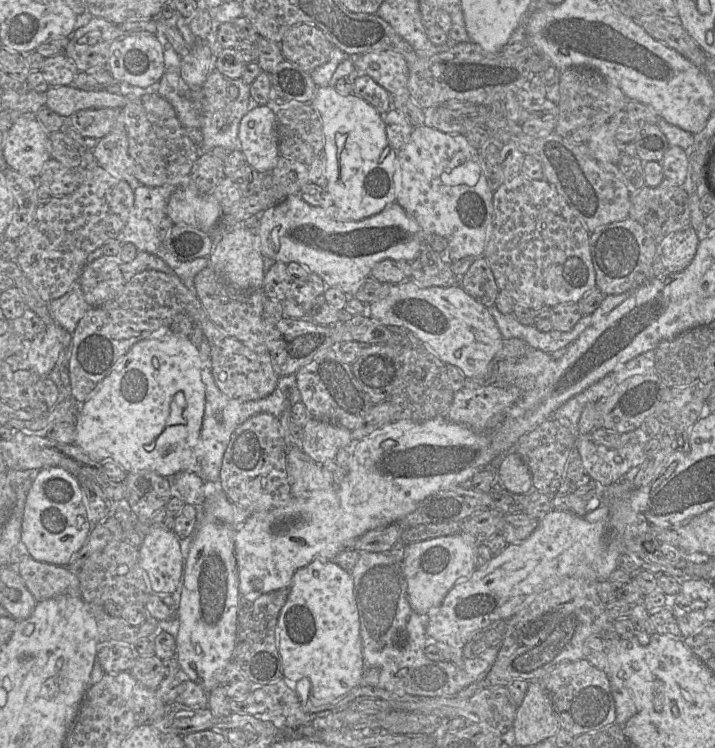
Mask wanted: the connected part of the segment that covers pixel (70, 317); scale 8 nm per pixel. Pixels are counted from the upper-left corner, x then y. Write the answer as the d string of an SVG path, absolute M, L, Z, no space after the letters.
M74 281L63 296L47 304L55 322L69 333L75 330L79 320L91 308L83 297L79 281Z

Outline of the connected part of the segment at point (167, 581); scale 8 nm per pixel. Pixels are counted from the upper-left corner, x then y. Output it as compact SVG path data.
M163 526L146 528L138 554L151 592L172 595L181 587L184 560L190 540L181 541L173 530Z

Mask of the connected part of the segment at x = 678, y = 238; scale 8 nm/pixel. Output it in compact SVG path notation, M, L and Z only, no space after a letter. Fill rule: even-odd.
M691 226L665 236L658 242L666 273L679 273L693 260L699 239Z

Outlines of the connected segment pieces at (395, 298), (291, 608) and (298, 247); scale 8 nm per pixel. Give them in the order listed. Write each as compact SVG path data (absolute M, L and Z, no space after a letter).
M412 280L390 284L387 294L369 304L369 317L385 326L399 326L412 332L444 364L457 367L467 381L488 381L492 359L500 350L503 337L487 307L470 296L459 284L420 286Z
M313 560L304 567L297 569L293 575L288 596L283 605L277 623L277 645L281 658L282 666L282 679L286 684L296 691L297 683L300 679L306 678L309 681L309 699L303 702L312 703L315 706L331 703L335 700L339 700L349 693L353 688L361 684L362 675L364 671L364 660L362 652L362 639L360 635L360 620L359 613L354 593L354 582L351 573L340 567L332 560L320 561Z
M299 194L285 197L260 215L256 233L263 256L284 263L297 262L319 275L327 287L337 287L352 296L369 276L373 266L383 259L413 261L422 245L417 222L394 202L383 211L354 221L342 217L334 206L323 208L305 202Z

